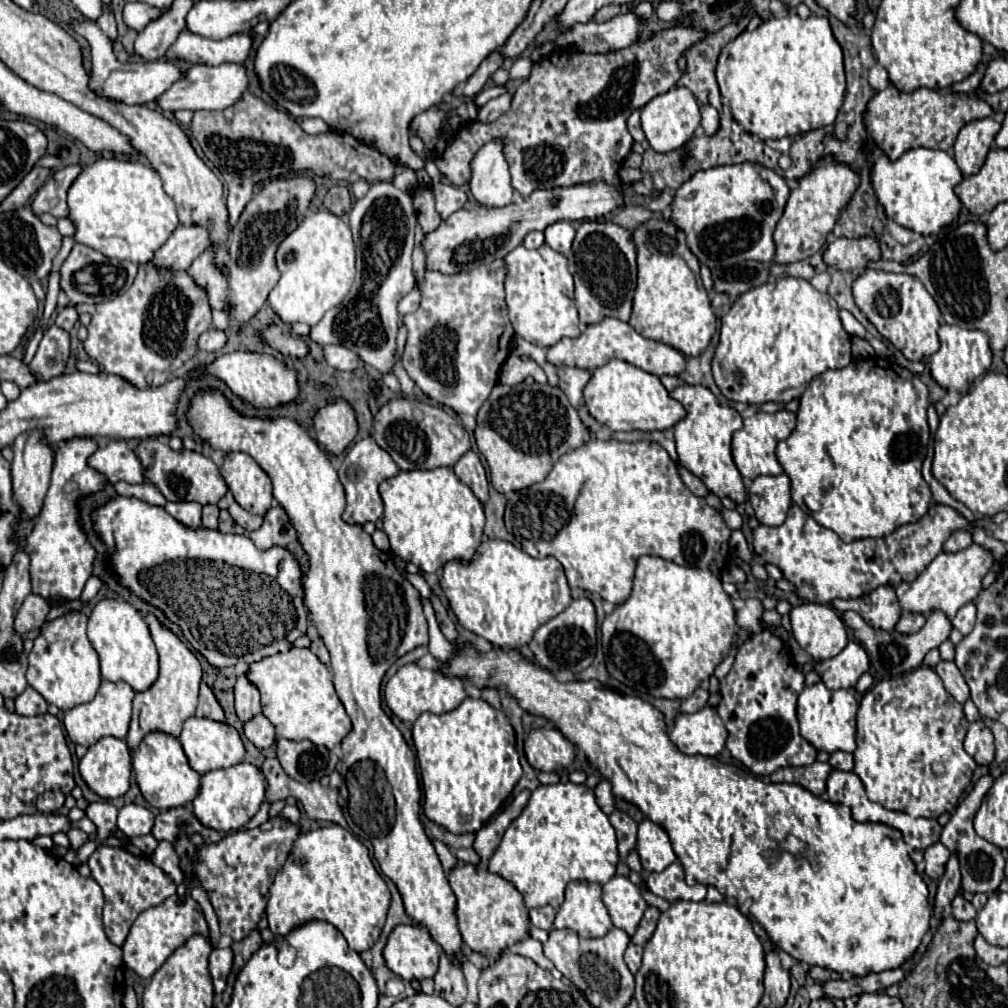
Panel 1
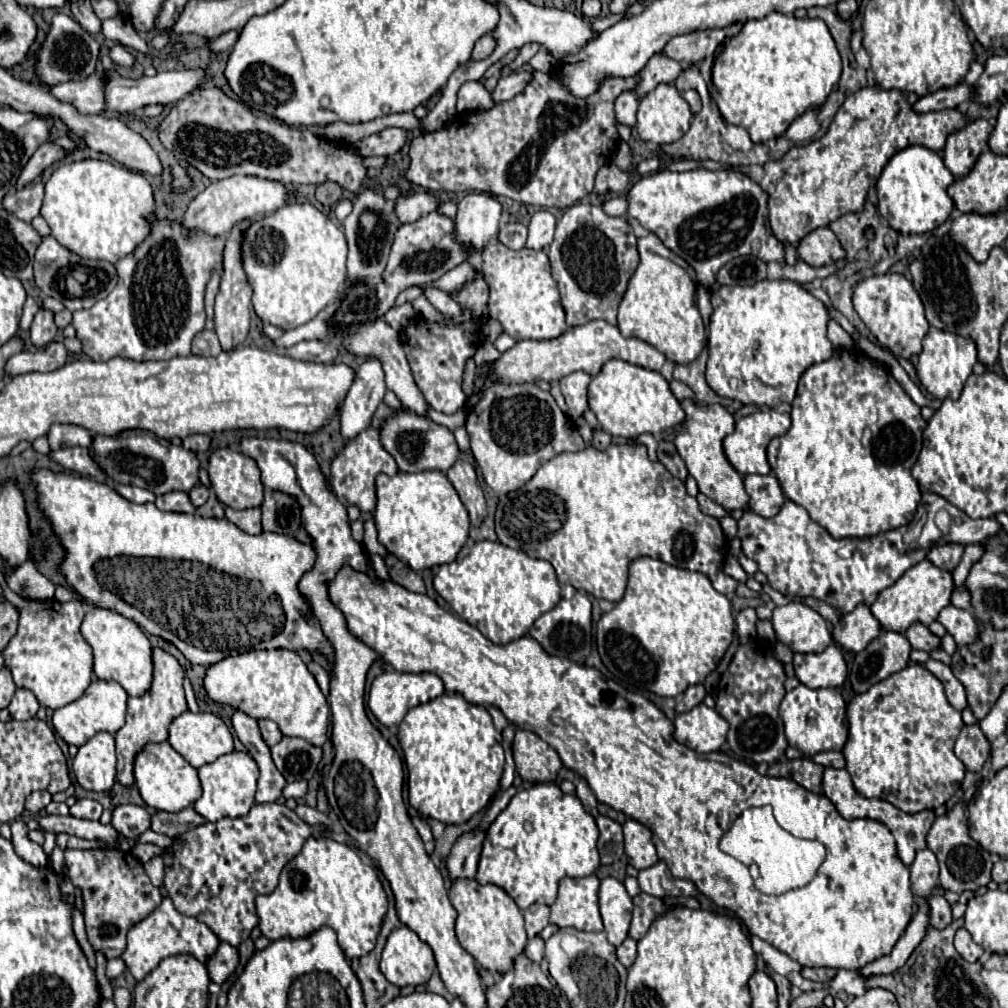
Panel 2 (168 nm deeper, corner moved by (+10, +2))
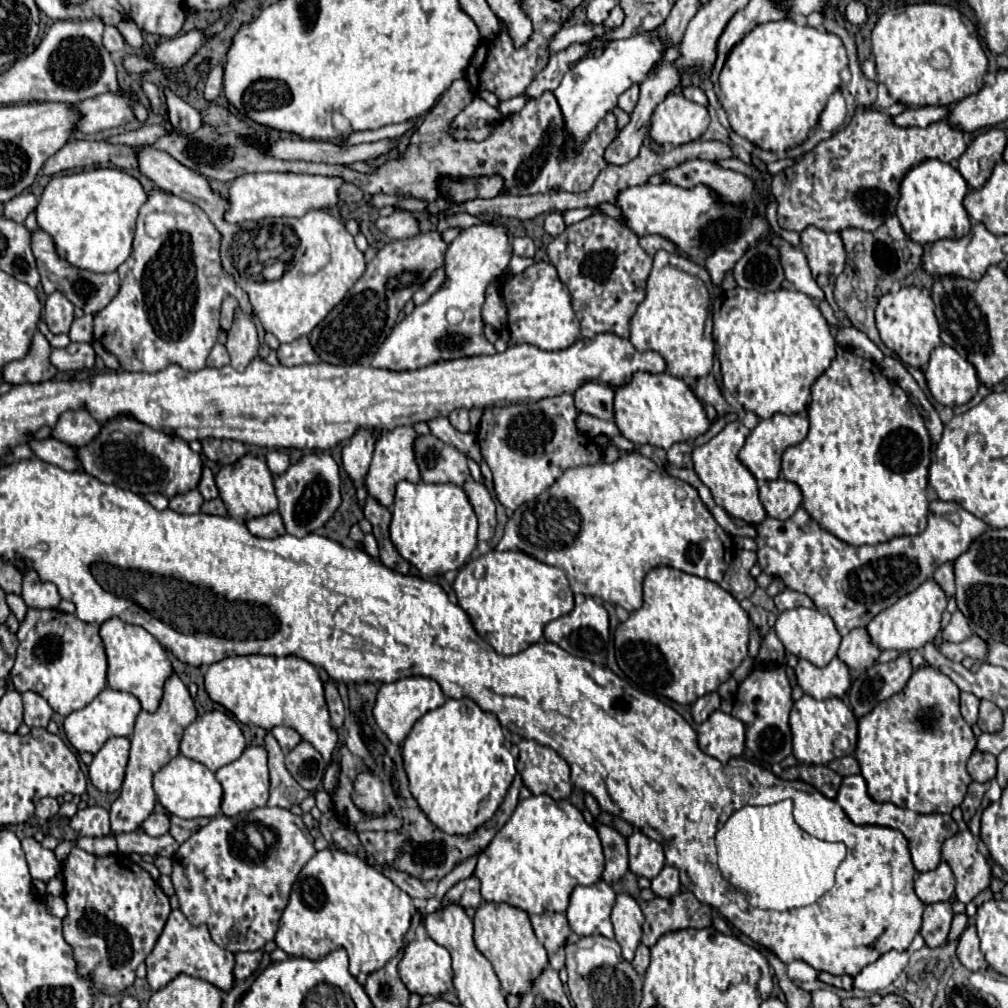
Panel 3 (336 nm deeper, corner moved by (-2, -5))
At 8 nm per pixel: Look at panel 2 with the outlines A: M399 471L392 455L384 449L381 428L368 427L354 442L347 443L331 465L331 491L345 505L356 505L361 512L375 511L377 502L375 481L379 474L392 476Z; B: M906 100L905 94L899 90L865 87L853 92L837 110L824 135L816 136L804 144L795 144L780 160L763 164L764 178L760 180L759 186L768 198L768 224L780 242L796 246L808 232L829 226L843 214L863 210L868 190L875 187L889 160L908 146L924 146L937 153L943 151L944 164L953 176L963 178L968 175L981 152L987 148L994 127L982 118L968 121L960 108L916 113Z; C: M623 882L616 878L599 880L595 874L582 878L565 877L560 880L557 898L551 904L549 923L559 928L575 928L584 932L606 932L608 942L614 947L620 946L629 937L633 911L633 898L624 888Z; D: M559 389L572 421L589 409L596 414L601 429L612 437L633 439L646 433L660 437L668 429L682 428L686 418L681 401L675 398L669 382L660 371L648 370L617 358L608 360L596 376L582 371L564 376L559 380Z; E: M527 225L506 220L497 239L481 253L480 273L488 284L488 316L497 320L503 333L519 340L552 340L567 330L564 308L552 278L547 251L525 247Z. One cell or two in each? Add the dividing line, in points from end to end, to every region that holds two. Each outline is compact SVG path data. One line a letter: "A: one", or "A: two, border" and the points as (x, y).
A: one
B: two, border (968, 123), (954, 131), (946, 139), (943, 150)
C: two, border (601, 881), (597, 896), (603, 930)
D: two, border (593, 376), (587, 389), (587, 404), (589, 408)
E: two, border (496, 240), (512, 249), (524, 247)

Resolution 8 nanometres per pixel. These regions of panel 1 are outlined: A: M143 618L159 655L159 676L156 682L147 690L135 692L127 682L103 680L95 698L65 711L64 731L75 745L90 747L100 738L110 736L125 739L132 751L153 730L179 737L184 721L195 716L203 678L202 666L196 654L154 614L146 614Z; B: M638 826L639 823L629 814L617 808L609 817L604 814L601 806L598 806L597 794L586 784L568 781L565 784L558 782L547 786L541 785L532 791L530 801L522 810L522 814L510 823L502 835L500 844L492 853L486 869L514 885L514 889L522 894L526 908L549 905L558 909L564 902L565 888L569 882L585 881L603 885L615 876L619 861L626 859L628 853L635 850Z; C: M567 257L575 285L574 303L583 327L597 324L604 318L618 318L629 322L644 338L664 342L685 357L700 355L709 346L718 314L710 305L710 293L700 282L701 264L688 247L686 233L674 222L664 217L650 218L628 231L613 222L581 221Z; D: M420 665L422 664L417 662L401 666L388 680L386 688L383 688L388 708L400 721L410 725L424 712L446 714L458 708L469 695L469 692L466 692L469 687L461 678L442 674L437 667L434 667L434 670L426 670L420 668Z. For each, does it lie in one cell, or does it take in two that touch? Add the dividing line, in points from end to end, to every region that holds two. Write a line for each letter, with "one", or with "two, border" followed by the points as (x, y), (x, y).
A: two, border (135, 692), (132, 698), (132, 710), (125, 738)
B: two, border (609, 817), (609, 823), (615, 831), (620, 859)
C: two, border (631, 231), (630, 237), (636, 254), (636, 285), (633, 291), (629, 321)
D: one

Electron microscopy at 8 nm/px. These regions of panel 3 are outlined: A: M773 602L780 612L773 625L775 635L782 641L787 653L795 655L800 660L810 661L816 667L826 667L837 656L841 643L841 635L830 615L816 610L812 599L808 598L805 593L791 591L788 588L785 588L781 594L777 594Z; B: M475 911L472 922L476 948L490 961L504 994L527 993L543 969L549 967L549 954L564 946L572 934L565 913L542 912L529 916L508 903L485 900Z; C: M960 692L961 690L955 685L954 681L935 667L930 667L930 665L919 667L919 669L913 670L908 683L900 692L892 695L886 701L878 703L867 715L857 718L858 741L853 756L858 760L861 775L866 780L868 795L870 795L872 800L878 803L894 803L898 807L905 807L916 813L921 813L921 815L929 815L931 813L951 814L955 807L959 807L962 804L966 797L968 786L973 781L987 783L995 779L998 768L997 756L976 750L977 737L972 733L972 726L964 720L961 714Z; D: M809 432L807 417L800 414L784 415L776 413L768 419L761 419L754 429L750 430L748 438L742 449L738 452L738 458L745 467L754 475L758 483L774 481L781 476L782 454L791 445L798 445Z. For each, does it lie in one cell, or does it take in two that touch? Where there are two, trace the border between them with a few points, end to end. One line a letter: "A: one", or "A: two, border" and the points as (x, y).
A: two, border (814, 608), (803, 605), (780, 612)
B: two, border (531, 916), (530, 922), (535, 937), (548, 954)
C: two, border (975, 749), (966, 761), (966, 770), (973, 780)
D: one

